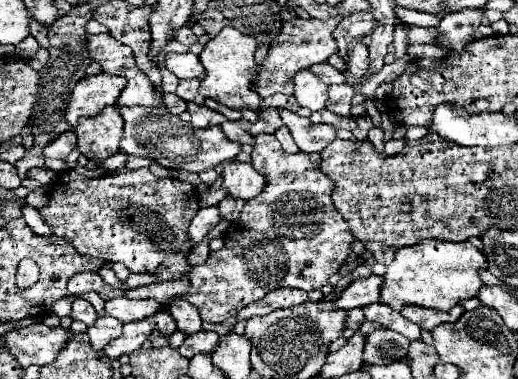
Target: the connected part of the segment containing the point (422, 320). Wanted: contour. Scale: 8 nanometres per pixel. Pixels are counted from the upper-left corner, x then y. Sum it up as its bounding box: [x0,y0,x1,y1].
[401,304,463,330]

